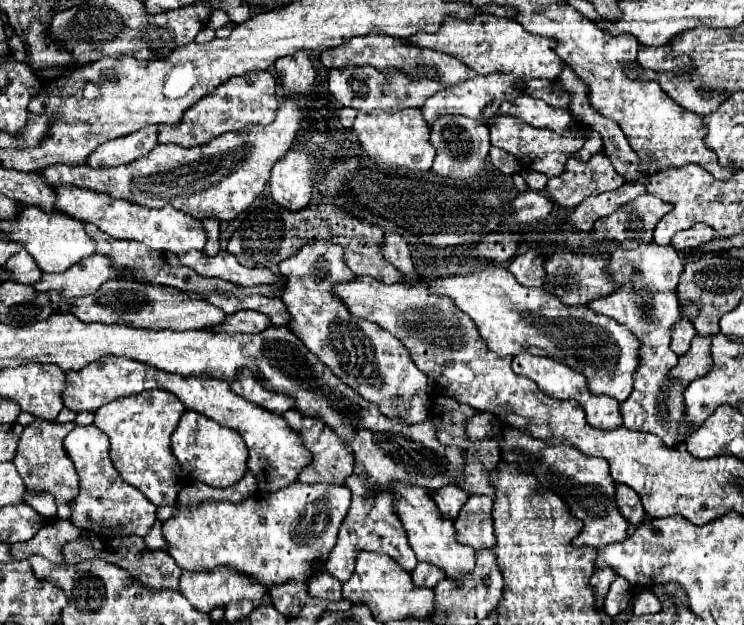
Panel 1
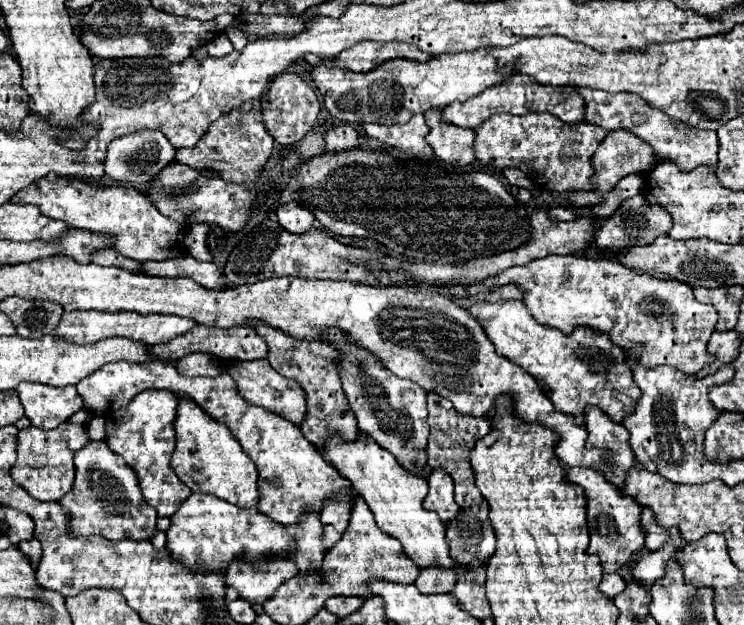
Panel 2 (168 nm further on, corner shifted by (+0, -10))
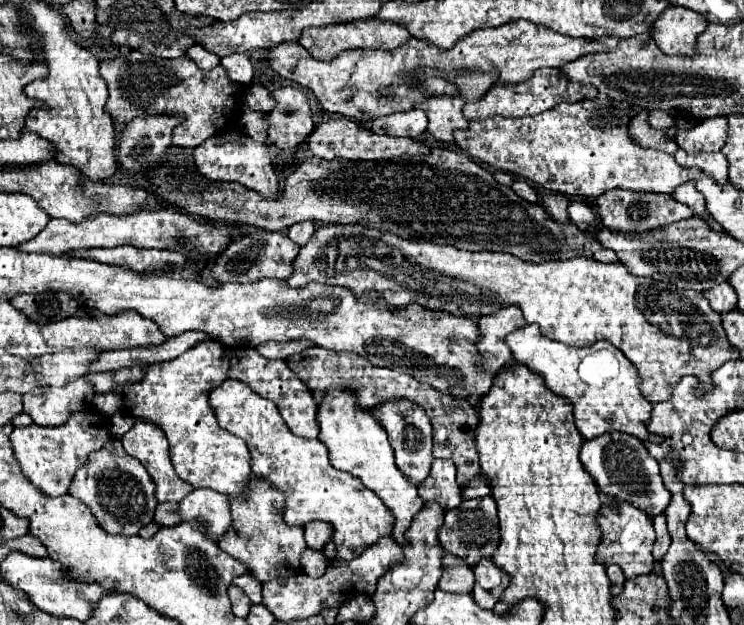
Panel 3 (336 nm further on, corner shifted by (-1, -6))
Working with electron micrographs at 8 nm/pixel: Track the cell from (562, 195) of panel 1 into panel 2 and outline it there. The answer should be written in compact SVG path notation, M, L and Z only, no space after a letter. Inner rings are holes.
M610 131L606 135L606 139L600 143L596 155L594 155L594 165L596 165L596 175L594 175L594 183L598 185L596 191L574 191L570 193L570 201L576 207L592 207L594 203L598 203L606 191L610 191L622 177L630 175L630 173L640 173L646 169L652 169L658 163L656 153L652 151L652 147L644 141L640 141L636 135L628 133L628 131Z

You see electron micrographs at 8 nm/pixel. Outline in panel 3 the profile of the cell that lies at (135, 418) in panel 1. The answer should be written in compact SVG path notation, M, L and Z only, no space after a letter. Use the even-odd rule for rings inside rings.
M135 417L135 425L121 437L121 443L123 443L123 449L131 457L139 459L143 463L143 467L149 471L149 475L151 475L151 479L155 483L155 499L157 499L157 503L165 503L165 501L179 503L181 499L185 499L185 495L189 495L189 491L193 491L193 485L179 479L177 473L173 471L173 465L171 465L171 459L169 459L169 443L165 439L165 433L155 423Z

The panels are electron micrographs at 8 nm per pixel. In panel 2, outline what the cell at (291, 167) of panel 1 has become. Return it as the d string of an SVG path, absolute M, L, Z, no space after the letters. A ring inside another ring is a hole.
M288 203L288 205L280 207L276 211L276 217L278 217L278 223L286 231L296 233L296 235L306 233L312 227L312 223L314 223L314 215L310 211L306 211L304 207L296 205L296 203Z

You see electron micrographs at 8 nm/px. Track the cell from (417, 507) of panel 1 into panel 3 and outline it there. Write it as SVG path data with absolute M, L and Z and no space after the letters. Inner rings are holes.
M333 387L327 391L329 395L323 399L317 411L319 423L319 441L329 449L329 461L335 469L357 475L367 489L371 489L393 513L393 539L399 545L405 545L405 531L409 529L413 517L425 507L425 503L417 495L417 485L409 483L405 475L399 471L393 459L393 449L387 441L387 433L379 425L379 421L371 415L369 409L359 409L353 397L353 391Z

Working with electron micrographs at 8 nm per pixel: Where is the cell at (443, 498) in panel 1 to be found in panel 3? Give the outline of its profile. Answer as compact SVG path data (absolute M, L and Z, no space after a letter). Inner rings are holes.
M435 459L429 477L419 485L419 495L425 503L435 501L445 511L461 503L461 489L455 481L455 465L451 459Z

